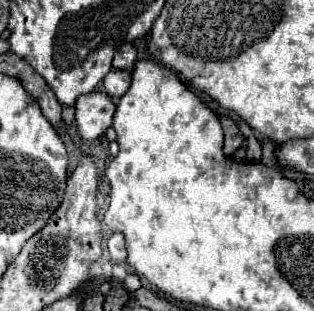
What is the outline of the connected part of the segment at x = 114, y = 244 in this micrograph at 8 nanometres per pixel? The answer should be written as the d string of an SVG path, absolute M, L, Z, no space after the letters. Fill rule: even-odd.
M112 233L112 237L108 239L108 251L110 251L110 257L114 263L122 263L126 261L126 241L124 241L124 235L122 233Z

